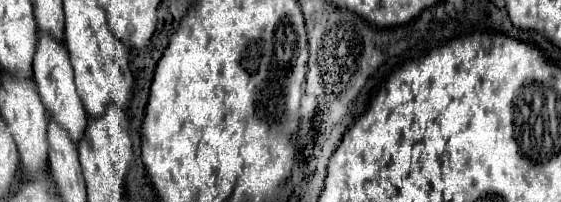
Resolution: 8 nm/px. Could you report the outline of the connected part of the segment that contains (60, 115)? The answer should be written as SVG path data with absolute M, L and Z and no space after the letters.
M40 35L38 37L38 51L34 55L34 83L38 89L38 95L42 99L42 105L46 109L46 115L56 121L62 129L68 131L70 139L74 143L78 143L84 135L88 117L84 111L84 105L76 93L76 85L74 85L74 71L70 65L70 57L68 57L68 49L64 47L64 43L52 39L50 35Z

